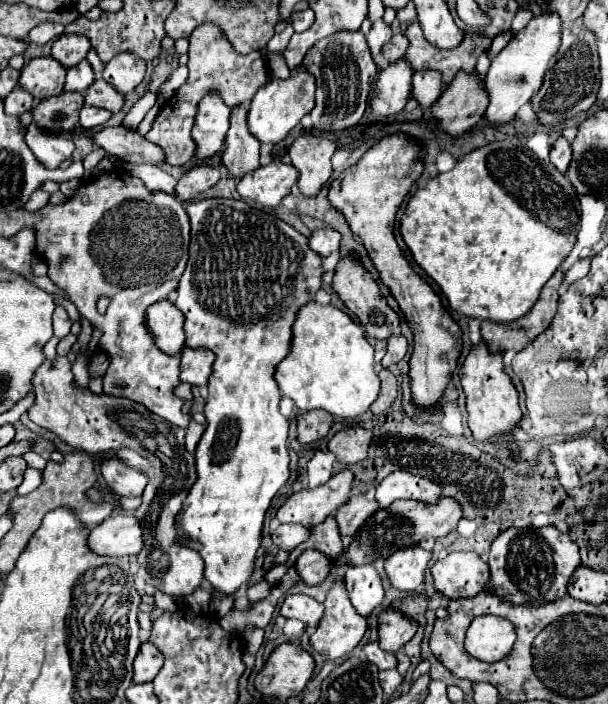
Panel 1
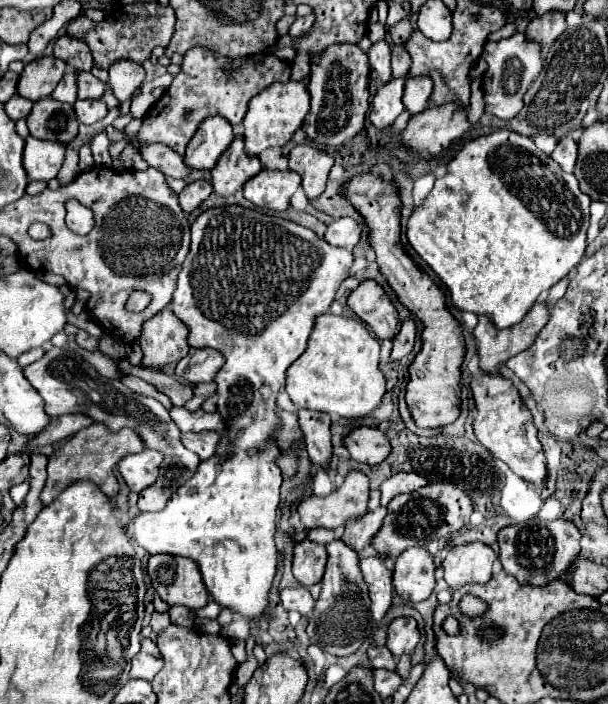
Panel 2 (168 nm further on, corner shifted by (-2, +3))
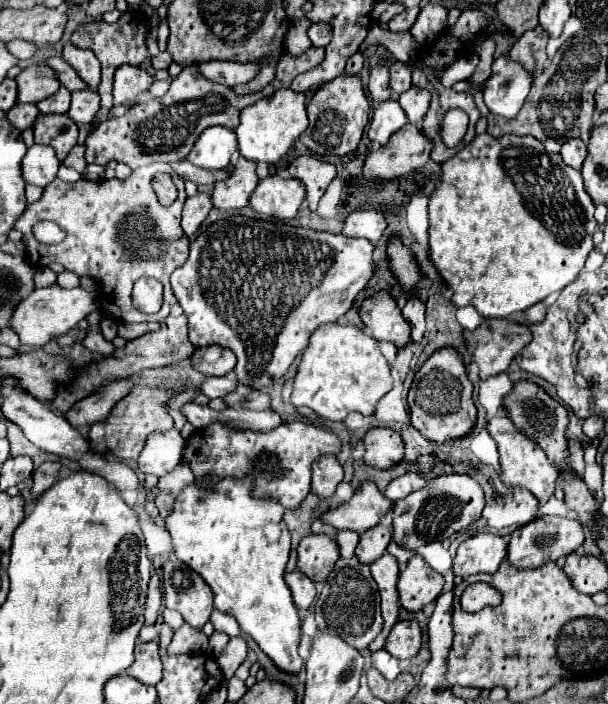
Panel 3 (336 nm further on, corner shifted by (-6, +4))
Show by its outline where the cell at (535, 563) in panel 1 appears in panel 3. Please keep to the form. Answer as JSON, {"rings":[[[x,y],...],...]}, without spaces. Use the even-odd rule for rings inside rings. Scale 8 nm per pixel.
{"rings":[[[537,517],[525,527],[511,533],[511,541],[507,547],[507,561],[519,569],[535,569],[549,561],[559,561],[583,545],[583,527],[573,519],[563,517]]]}

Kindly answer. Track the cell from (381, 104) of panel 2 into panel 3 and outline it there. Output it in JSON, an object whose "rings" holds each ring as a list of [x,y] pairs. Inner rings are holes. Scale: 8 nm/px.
{"rings":[[[387,99],[387,103],[377,103],[373,109],[373,119],[369,125],[369,139],[373,143],[385,145],[389,137],[399,131],[407,123],[407,115],[403,107],[399,107],[397,99]]]}

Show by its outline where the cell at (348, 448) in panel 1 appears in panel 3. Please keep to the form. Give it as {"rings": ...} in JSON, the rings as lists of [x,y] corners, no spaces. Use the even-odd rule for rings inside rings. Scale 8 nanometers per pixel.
{"rings":[[[369,429],[363,437],[365,445],[365,465],[375,469],[391,469],[403,459],[403,439],[397,431],[391,429]]]}

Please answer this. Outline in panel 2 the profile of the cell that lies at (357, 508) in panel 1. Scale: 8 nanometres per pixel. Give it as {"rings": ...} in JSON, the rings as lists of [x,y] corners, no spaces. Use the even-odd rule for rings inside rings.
{"rings":[[[377,508],[363,516],[363,520],[351,520],[351,524],[345,524],[343,542],[353,550],[363,550],[367,544],[371,544],[373,536],[383,526],[383,518],[387,514],[387,508]]]}

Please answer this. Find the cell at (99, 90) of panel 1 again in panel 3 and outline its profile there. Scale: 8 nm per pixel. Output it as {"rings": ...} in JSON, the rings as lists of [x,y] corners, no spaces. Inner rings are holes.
{"rings":[[[61,57],[49,59],[47,65],[57,71],[57,77],[61,81],[61,85],[65,85],[69,91],[83,91],[83,89],[87,89],[87,85],[83,83],[83,79],[79,79],[77,71],[69,63],[65,63]]]}

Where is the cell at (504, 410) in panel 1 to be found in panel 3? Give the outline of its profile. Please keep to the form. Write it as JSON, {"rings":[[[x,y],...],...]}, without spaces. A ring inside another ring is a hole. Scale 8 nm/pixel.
{"rings":[[[501,407],[497,411],[497,415],[491,421],[487,421],[485,429],[497,441],[503,483],[507,487],[525,487],[539,499],[539,503],[545,503],[555,491],[557,467],[551,463],[551,459],[547,459],[543,449],[539,449],[535,443],[531,443],[531,439],[527,439],[521,431],[515,431],[511,419],[507,419],[507,409],[505,407]]]}

